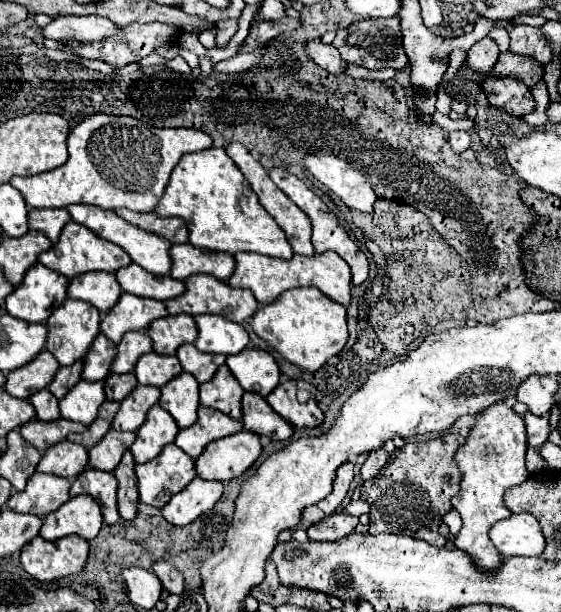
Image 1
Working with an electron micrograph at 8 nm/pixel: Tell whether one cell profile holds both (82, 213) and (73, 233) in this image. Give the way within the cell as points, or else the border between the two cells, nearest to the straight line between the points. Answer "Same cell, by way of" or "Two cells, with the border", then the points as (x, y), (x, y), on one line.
Two cells, with the border (71, 219), (89, 228), (100, 238), (109, 240), (123, 248), (128, 253), (128, 256), (132, 258), (132, 263)

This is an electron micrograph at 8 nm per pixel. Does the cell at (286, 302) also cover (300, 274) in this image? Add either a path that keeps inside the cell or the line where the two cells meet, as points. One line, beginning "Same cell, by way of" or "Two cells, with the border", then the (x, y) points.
Two cells, with the border (260, 306), (270, 304), (282, 292), (292, 288), (314, 287), (326, 294), (334, 302), (343, 304), (346, 307)

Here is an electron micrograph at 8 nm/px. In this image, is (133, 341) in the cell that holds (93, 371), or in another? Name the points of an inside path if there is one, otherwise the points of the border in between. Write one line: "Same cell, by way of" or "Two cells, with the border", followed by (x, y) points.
Two cells, with the border (110, 373), (112, 362), (114, 361), (114, 358), (117, 354), (117, 345)

